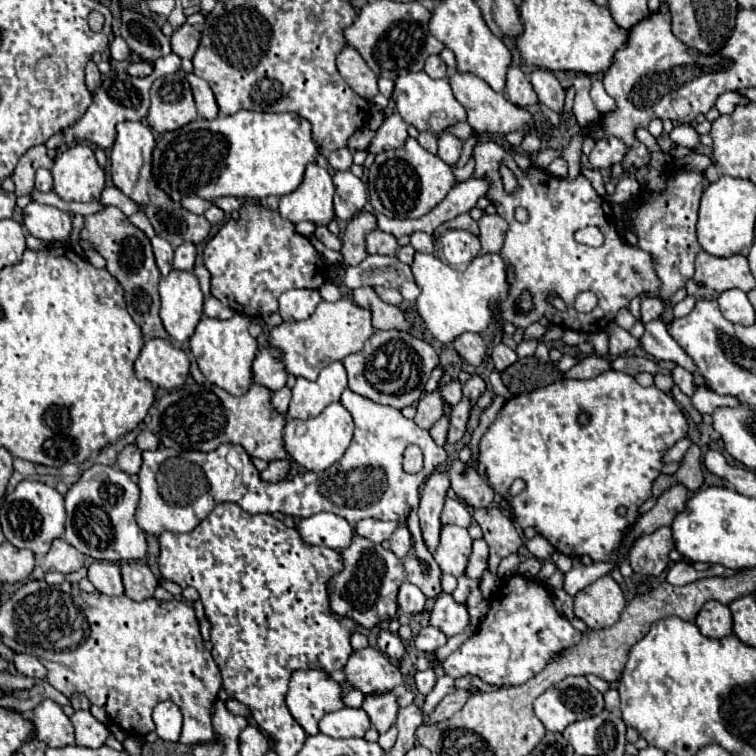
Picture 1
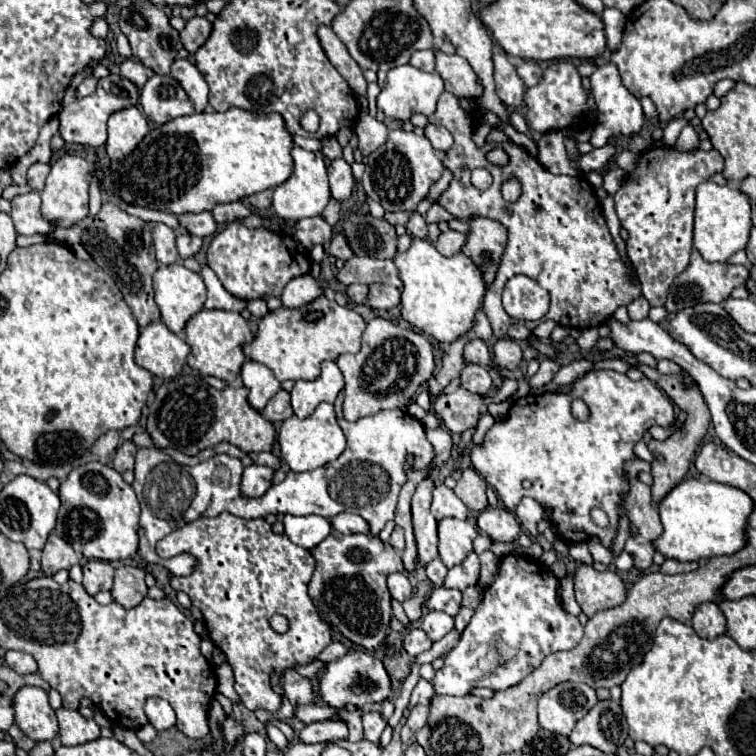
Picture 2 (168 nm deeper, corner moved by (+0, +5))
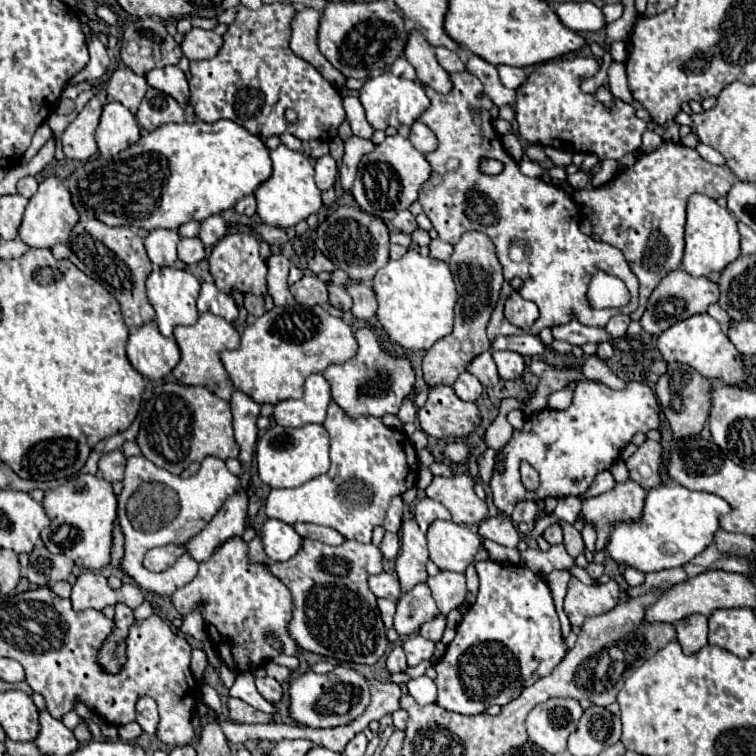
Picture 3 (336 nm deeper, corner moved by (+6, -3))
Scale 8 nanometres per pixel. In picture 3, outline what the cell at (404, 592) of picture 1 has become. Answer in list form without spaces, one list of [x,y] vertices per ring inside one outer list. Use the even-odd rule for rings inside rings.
[[[380,572],[368,578],[368,586],[378,598],[388,598],[388,600],[398,600],[400,598],[400,584],[398,578],[390,572]]]

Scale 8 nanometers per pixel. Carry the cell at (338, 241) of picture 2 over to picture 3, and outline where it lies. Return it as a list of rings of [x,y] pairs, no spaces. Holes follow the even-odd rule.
[[[316,252],[314,256],[308,258],[308,270],[312,270],[314,274],[320,274],[320,272],[334,272],[334,264],[330,260],[326,260],[326,256],[322,256],[320,252]]]

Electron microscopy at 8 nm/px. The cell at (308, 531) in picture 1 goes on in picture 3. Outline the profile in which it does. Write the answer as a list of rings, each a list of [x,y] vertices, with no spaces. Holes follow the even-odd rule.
[[[266,520],[260,526],[258,536],[262,540],[266,556],[274,562],[288,560],[294,556],[294,552],[298,552],[298,544],[302,544],[302,538],[294,532],[294,528],[280,520]]]

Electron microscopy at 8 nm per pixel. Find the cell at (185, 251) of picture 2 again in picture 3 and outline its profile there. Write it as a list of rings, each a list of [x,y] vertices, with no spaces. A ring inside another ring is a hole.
[[[180,238],[180,244],[178,244],[178,258],[184,262],[184,264],[196,264],[200,262],[202,258],[206,256],[206,248],[204,244],[200,242],[200,238]]]

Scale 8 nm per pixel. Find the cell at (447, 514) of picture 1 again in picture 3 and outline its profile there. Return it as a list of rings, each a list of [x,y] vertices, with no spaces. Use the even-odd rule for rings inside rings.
[[[422,498],[416,502],[414,506],[414,520],[418,522],[420,530],[426,532],[428,526],[434,522],[434,520],[450,520],[450,512],[438,502],[438,500],[432,500],[432,498]]]

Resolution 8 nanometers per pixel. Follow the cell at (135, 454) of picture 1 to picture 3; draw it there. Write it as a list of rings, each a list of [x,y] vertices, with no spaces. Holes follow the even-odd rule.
[[[114,450],[108,454],[102,454],[98,460],[98,468],[104,480],[108,482],[116,482],[122,480],[124,476],[124,466],[126,466],[126,458],[122,454],[122,450]]]

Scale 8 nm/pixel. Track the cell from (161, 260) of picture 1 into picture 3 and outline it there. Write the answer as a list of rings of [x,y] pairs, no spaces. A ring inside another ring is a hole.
[[[154,230],[146,236],[146,252],[154,266],[172,266],[176,262],[176,244],[180,236],[176,230]]]

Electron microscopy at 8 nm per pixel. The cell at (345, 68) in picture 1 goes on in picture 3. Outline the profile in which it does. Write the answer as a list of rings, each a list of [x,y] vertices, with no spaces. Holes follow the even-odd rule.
[[[302,8],[292,18],[292,36],[290,36],[290,50],[314,66],[334,88],[344,86],[344,76],[318,52],[318,16],[314,8]]]

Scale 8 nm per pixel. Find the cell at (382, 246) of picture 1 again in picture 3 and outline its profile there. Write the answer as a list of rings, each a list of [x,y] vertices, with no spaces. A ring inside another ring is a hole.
[[[352,206],[334,208],[316,228],[316,250],[320,250],[328,260],[334,262],[336,268],[344,270],[350,278],[358,282],[366,282],[374,278],[374,272],[388,262],[390,238],[388,228],[376,216],[362,212]]]

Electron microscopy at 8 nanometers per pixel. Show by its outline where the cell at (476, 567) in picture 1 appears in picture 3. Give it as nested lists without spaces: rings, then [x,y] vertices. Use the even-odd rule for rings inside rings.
[[[440,570],[436,576],[428,578],[428,586],[430,586],[432,596],[434,596],[442,614],[448,614],[450,610],[458,608],[466,598],[464,574]]]

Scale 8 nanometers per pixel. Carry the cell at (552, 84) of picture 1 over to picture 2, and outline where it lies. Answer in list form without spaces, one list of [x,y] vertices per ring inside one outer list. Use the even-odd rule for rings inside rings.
[[[526,60],[526,62],[518,62],[516,64],[516,70],[518,70],[518,76],[524,80],[526,86],[536,86],[540,80],[542,80],[542,66],[534,60]]]

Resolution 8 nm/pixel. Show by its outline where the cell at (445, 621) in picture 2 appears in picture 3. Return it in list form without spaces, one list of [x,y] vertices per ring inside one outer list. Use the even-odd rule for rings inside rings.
[[[414,634],[414,636],[410,636],[410,638],[402,644],[402,648],[404,648],[404,654],[406,654],[408,666],[416,666],[416,664],[420,664],[420,662],[432,658],[434,642],[422,640],[422,636]]]

